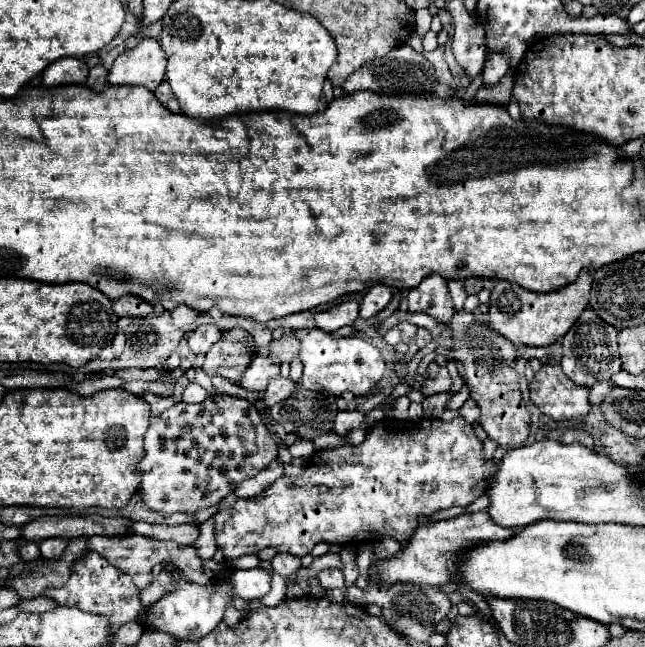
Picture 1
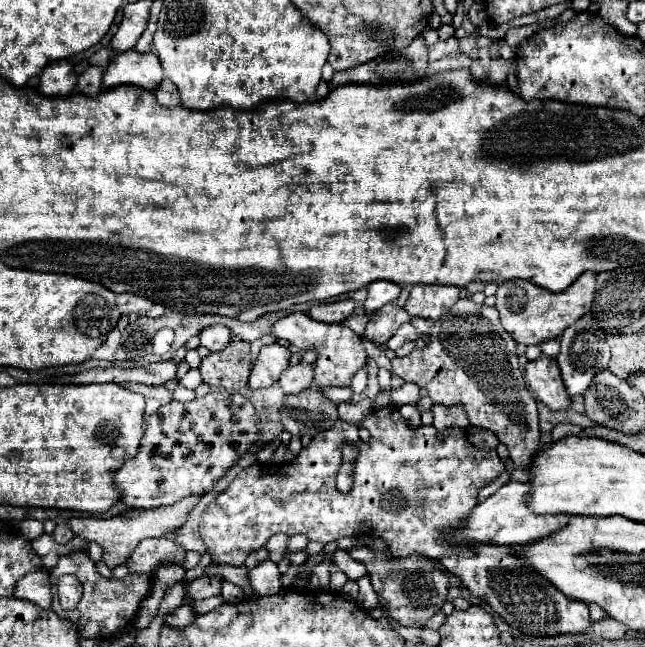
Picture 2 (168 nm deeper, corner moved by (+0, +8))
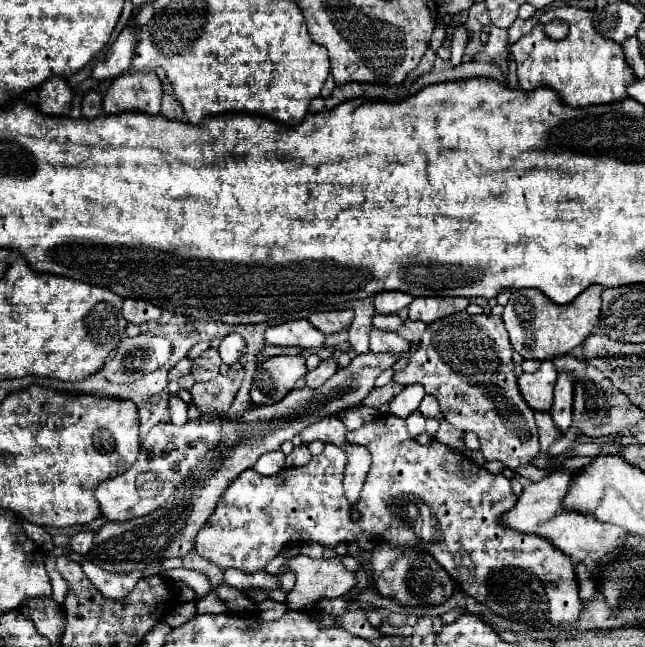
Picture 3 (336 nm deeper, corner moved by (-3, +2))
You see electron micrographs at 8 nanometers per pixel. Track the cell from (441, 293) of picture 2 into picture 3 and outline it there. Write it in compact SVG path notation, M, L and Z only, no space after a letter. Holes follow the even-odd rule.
M414 298L414 302L408 306L410 320L422 320L426 324L432 324L434 320L446 318L454 312L464 310L470 304L468 298Z

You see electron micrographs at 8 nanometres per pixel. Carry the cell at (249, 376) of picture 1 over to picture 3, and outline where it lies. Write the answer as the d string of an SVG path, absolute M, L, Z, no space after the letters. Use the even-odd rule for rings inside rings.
M302 356L266 358L254 374L250 398L254 404L278 402L296 386L304 374L306 362Z

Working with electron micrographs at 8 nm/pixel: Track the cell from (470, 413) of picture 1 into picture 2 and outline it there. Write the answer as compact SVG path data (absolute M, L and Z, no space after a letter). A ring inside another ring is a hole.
M433 404L431 408L433 412L433 426L437 430L447 430L447 428L467 428L467 414L463 414L463 410L455 408L455 406L439 406Z

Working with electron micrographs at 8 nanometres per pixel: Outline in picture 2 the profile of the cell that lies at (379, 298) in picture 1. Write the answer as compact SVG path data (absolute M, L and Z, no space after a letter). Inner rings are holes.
M379 280L379 282L373 282L371 286L367 286L367 290L369 290L369 296L365 300L365 308L369 312L373 312L373 310L397 300L397 296L401 292L401 286L395 284L395 282Z

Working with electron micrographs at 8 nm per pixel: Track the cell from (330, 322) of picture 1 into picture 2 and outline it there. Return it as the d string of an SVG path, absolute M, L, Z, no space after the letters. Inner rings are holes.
M339 300L339 302L327 302L327 304L315 304L309 308L309 316L313 320L325 322L325 324L337 324L343 322L353 314L355 302L353 300Z

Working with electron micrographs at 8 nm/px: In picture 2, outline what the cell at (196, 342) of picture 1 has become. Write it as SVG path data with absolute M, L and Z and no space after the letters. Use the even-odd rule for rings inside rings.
M211 326L211 328L205 328L201 332L201 344L205 348L209 348L211 352L219 352L223 350L227 344L231 342L231 330L227 326Z

